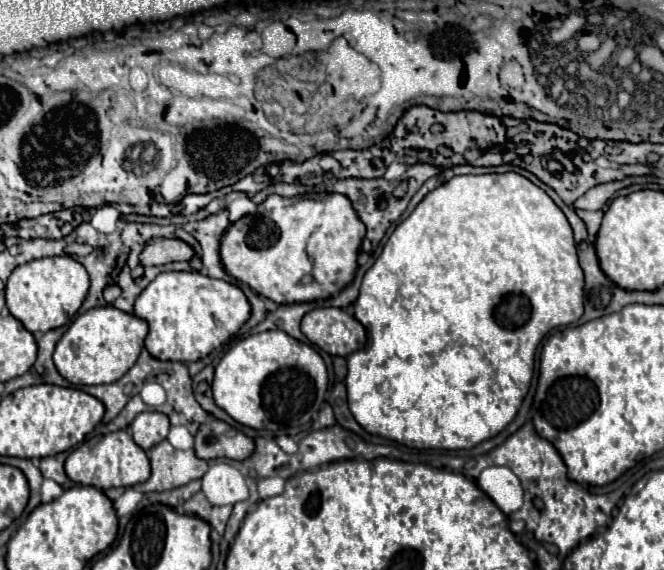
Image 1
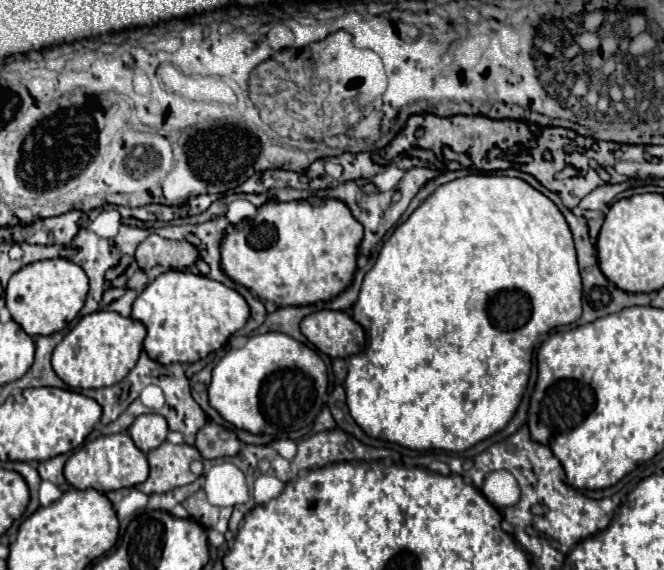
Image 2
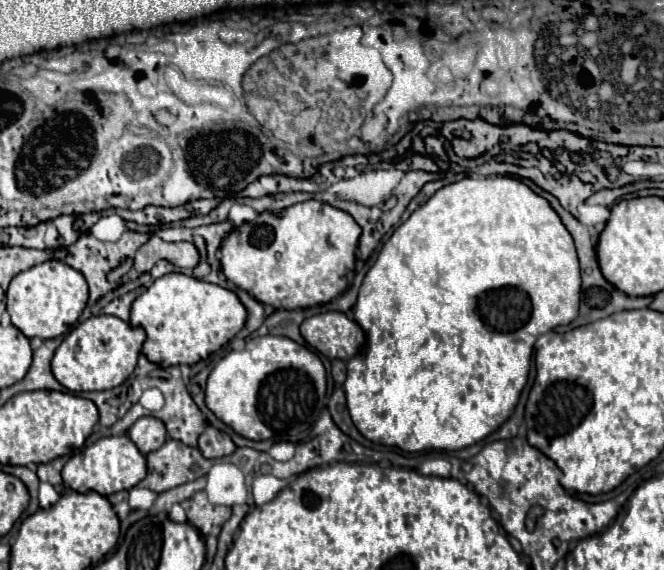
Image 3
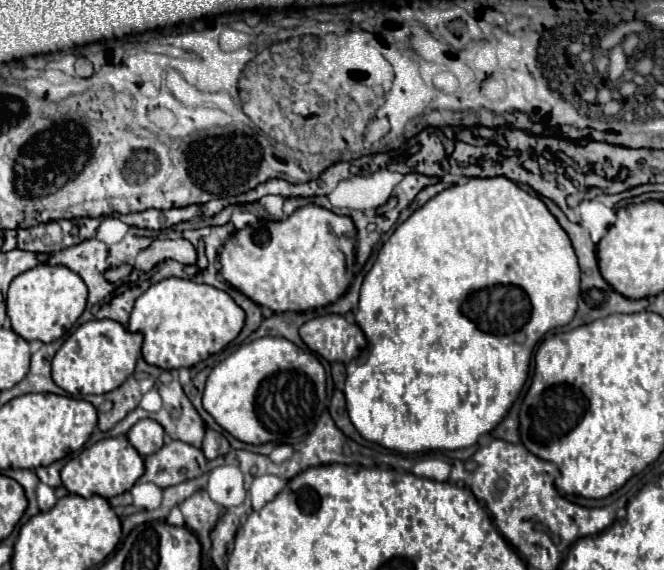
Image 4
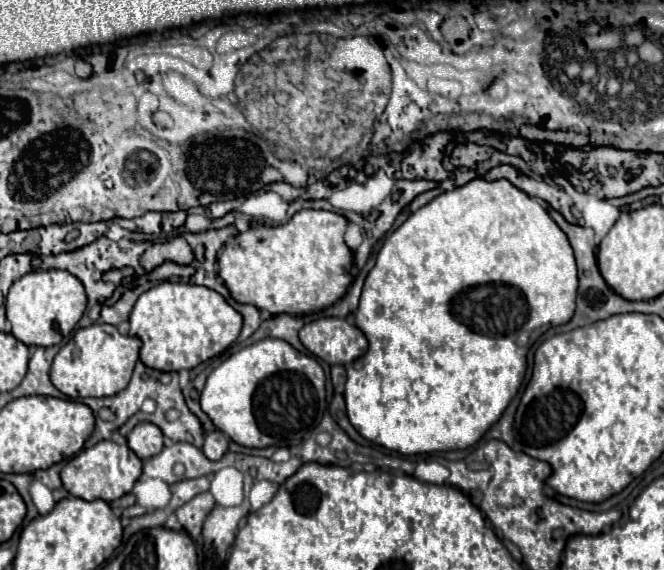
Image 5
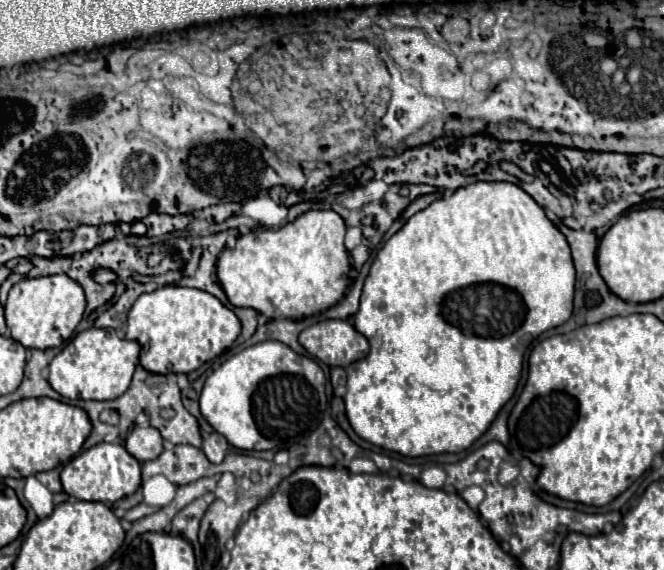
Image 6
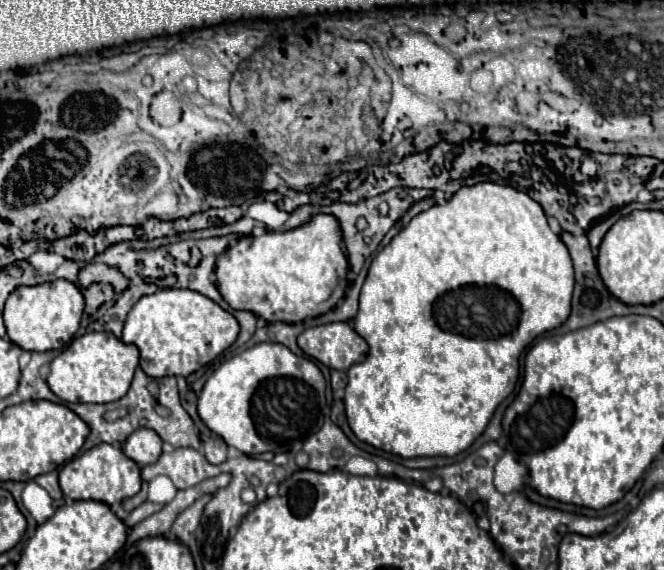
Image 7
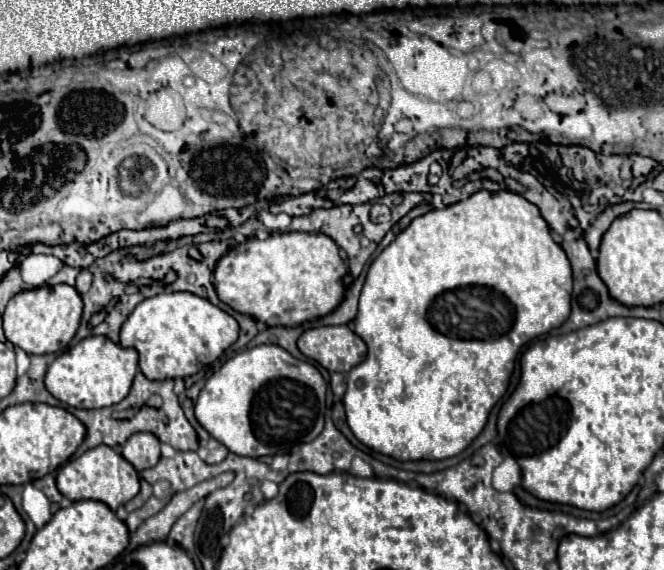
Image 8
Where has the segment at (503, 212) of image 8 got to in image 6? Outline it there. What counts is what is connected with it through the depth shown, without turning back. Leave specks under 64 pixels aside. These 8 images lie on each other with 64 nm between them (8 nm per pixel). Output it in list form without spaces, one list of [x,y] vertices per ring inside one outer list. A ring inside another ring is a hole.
[[[476,182],[470,186],[458,188],[452,194],[446,194],[444,198],[432,202],[426,210],[416,212],[380,248],[362,288],[360,310],[354,316],[354,328],[362,336],[366,336],[366,340],[370,342],[370,354],[364,360],[354,362],[346,368],[348,384],[346,384],[344,402],[346,402],[346,416],[350,420],[350,426],[366,442],[390,452],[398,452],[408,458],[442,454],[442,452],[452,454],[452,452],[466,450],[476,438],[480,438],[488,430],[498,410],[516,392],[520,372],[522,372],[524,352],[532,344],[532,340],[538,338],[542,332],[564,324],[570,318],[572,300],[574,300],[574,282],[576,282],[574,264],[572,264],[570,248],[568,248],[568,242],[564,240],[564,234],[546,218],[544,208],[538,202],[534,202],[534,198],[516,184]]]

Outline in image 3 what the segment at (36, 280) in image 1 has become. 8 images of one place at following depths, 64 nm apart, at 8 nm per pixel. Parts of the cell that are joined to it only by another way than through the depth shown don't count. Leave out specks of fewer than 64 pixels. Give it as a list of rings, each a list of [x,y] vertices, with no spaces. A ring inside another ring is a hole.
[[[48,260],[30,270],[16,274],[6,290],[6,310],[12,318],[12,324],[26,338],[50,340],[62,336],[78,320],[88,300],[88,286],[84,276],[60,260]]]

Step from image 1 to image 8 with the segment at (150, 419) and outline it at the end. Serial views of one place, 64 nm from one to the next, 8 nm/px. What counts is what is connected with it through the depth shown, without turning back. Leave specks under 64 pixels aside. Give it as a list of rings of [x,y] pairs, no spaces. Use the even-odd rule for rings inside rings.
[[[138,432],[128,438],[128,442],[122,448],[122,456],[138,470],[148,470],[154,468],[156,462],[160,460],[160,442],[156,436],[148,432]]]

